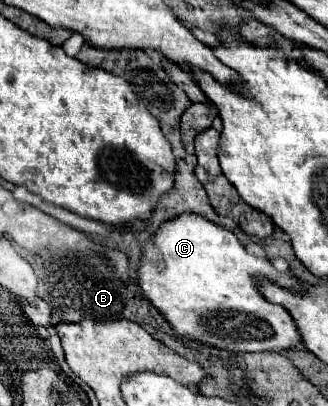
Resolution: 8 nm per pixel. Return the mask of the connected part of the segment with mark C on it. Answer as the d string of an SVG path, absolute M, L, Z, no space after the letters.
M191 213L161 223L143 247L137 271L143 297L181 337L231 353L287 351L303 345L291 315L281 305L263 299L255 287L255 275L263 275L289 289L301 287L291 271L281 273L267 259L249 255L229 229Z

